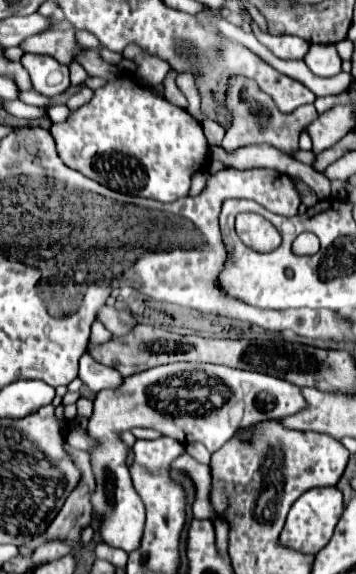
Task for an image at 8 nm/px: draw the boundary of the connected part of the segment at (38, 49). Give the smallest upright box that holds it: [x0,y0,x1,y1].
[19,29,79,65]

